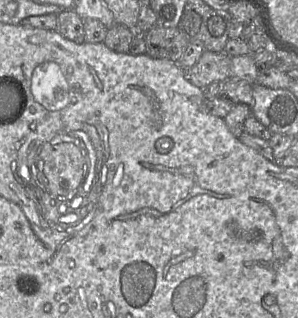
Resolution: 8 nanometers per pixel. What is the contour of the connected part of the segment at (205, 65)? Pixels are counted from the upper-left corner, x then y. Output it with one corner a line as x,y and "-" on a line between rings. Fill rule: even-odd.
204,51
199,61
185,70
187,79
203,89
213,82
224,82
231,77
231,57
226,53

